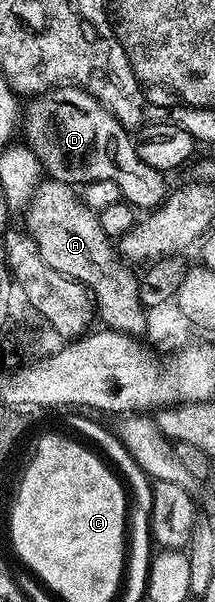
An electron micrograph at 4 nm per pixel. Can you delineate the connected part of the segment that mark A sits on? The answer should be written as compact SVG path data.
M46 179L26 206L24 216L24 228L36 247L40 247L44 263L90 290L97 320L102 320L107 330L141 338L146 332L147 310L142 307L138 295L139 278L125 269L127 266L116 254L111 238L101 229L99 214L82 204L79 194L71 186L63 181Z

